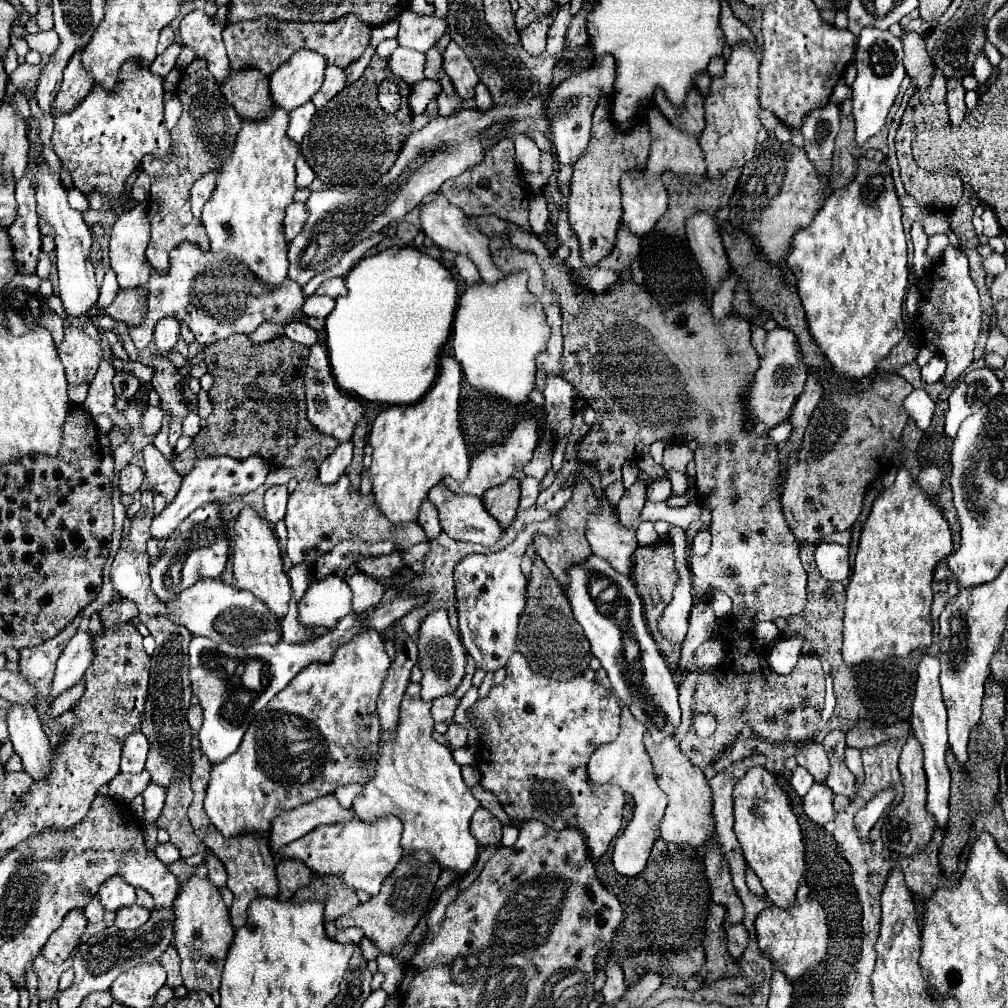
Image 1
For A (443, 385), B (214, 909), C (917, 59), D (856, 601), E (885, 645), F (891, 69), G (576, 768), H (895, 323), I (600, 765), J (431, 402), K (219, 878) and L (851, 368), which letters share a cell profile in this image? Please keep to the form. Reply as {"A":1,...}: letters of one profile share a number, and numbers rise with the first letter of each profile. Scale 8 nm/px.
{"A":1,"B":2,"C":3,"D":4,"E":4,"F":5,"G":6,"H":7,"I":8,"J":1,"K":9,"L":7}

